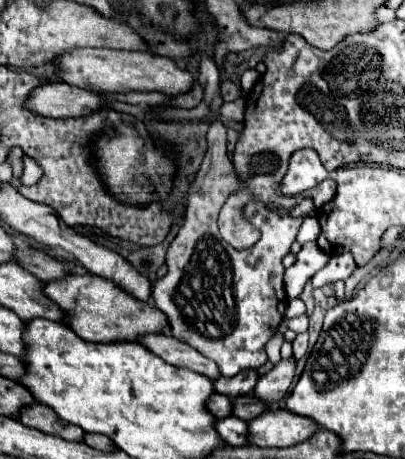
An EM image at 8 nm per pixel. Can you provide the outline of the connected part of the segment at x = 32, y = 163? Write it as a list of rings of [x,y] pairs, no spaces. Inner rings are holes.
[[[25,155],[25,169],[23,169],[23,177],[21,177],[23,185],[35,185],[35,183],[39,183],[41,177],[43,177],[41,165],[33,157]]]

